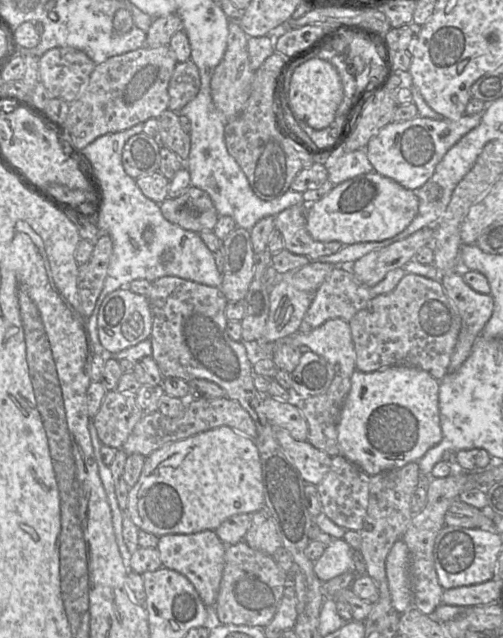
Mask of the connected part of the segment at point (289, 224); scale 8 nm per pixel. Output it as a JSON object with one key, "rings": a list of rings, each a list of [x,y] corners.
{"rings":[[[302,203],[291,206],[275,216],[275,230],[278,230],[282,234],[285,249],[293,254],[306,256],[311,261],[335,254],[342,249],[344,245],[338,241],[320,242],[310,236],[307,231],[307,213],[308,204]]]}

